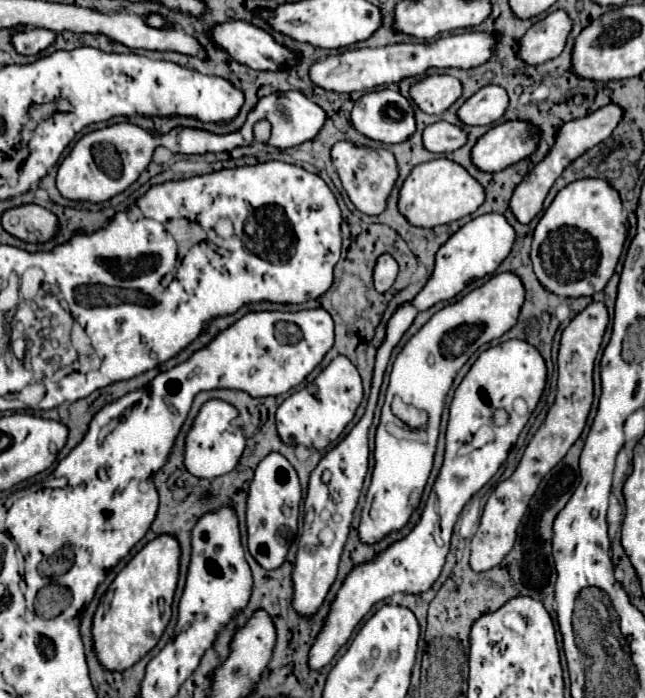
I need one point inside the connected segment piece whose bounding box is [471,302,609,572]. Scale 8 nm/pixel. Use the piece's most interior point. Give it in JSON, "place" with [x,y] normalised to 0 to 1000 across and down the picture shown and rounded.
{"place":[901,487]}

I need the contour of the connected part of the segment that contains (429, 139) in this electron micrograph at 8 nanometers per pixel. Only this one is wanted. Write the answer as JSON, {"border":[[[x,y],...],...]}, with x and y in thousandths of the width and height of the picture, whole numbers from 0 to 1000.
{"border":[[[674,175],[656,189],[656,206],[668,218],[696,221],[724,206],[724,189],[696,175]]]}

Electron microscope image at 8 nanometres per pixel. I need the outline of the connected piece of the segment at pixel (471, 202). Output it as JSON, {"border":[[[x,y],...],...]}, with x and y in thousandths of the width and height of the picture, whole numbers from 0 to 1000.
{"border":[[[681,226],[640,241],[640,246],[634,249],[622,269],[619,304],[625,304],[625,309],[643,324],[671,327],[733,307],[749,292],[749,284],[752,284],[749,266],[718,238],[699,232],[696,226]]]}

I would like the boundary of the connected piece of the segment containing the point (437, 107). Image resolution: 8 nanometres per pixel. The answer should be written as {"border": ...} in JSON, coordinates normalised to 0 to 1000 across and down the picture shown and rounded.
{"border":[[[668,106],[637,126],[640,146],[662,163],[684,163],[718,135],[709,112],[693,106]]]}

